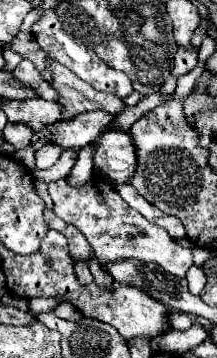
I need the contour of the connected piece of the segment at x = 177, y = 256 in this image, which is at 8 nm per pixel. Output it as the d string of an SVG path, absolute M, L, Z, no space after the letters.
M92 176L84 188L70 188L68 180L56 180L48 184L48 192L54 200L54 214L60 216L64 222L74 224L94 248L94 254L100 260L120 260L120 258L138 258L144 262L156 262L172 276L186 278L188 268L194 264L192 260L192 246L184 248L170 240L164 228L144 220L134 208L124 204L112 184L100 180L100 176Z

